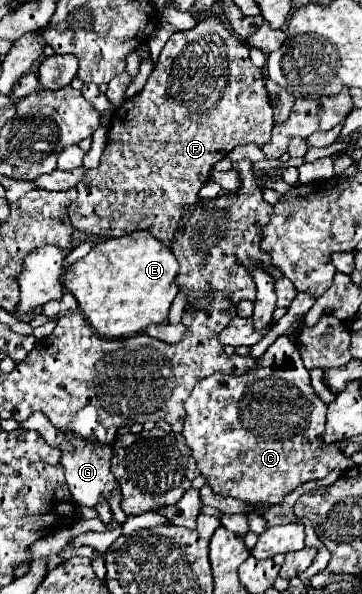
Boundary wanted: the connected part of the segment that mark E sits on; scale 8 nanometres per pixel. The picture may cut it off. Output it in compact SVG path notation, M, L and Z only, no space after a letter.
M137 230L135 234L111 238L93 246L93 250L85 258L73 264L73 268L63 276L63 282L79 302L83 316L97 330L97 334L101 334L103 338L129 338L143 332L149 324L167 322L167 310L179 292L175 284L177 270L179 264L171 254L169 246L155 240L149 232Z

